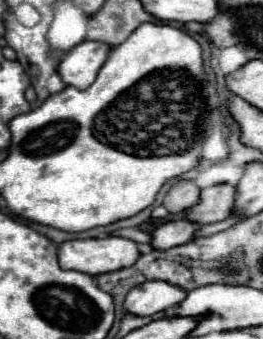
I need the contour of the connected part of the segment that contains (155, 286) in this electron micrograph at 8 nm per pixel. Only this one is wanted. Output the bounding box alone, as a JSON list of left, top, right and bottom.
[123,281,185,317]

